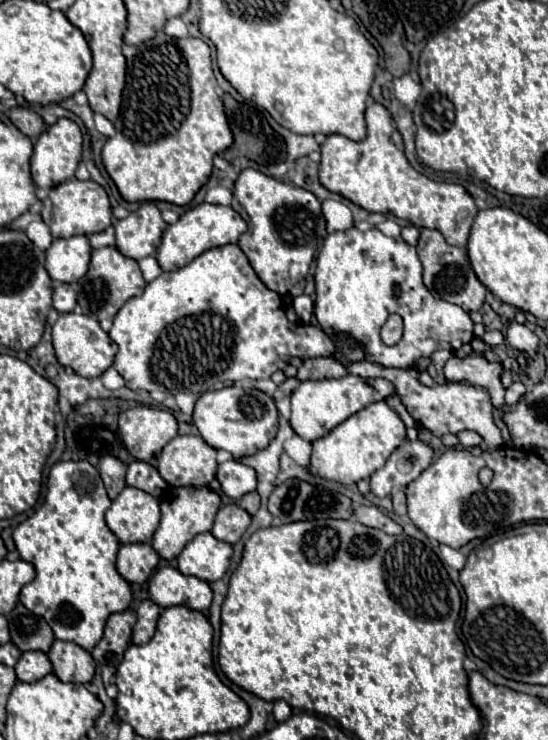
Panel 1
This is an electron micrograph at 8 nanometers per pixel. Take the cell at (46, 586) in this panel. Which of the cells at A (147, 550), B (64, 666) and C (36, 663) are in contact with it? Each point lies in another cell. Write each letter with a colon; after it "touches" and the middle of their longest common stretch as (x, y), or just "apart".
A: touches (117, 569)
B: touches (75, 644)
C: apart

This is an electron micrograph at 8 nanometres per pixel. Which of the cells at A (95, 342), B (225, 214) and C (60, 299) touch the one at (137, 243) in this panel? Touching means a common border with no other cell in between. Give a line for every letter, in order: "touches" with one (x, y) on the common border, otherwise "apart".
A: apart
B: touches (160, 241)
C: apart

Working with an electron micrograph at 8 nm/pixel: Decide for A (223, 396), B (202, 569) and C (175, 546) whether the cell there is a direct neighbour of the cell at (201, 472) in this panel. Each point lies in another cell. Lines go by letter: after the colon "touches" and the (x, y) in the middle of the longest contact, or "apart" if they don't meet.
A: touches (207, 442)
B: apart
C: touches (188, 485)

